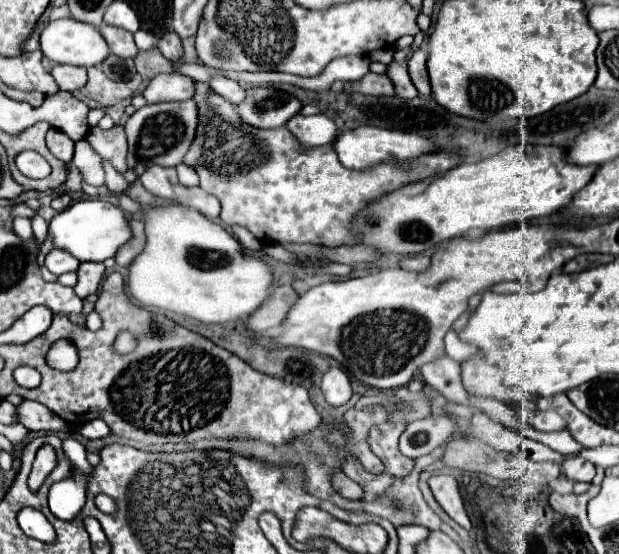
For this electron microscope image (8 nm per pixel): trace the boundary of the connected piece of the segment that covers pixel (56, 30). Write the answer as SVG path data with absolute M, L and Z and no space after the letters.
M76 19L50 21L40 33L40 51L54 63L94 67L108 55L108 43L100 31Z

